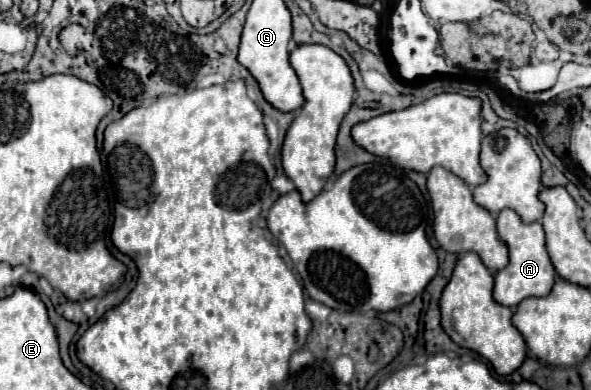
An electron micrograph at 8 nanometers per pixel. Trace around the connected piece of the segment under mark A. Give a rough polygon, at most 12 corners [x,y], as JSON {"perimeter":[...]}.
{"perimeter":[[497,215],[509,263],[493,299],[515,307],[551,291],[555,269],[539,223]]}

